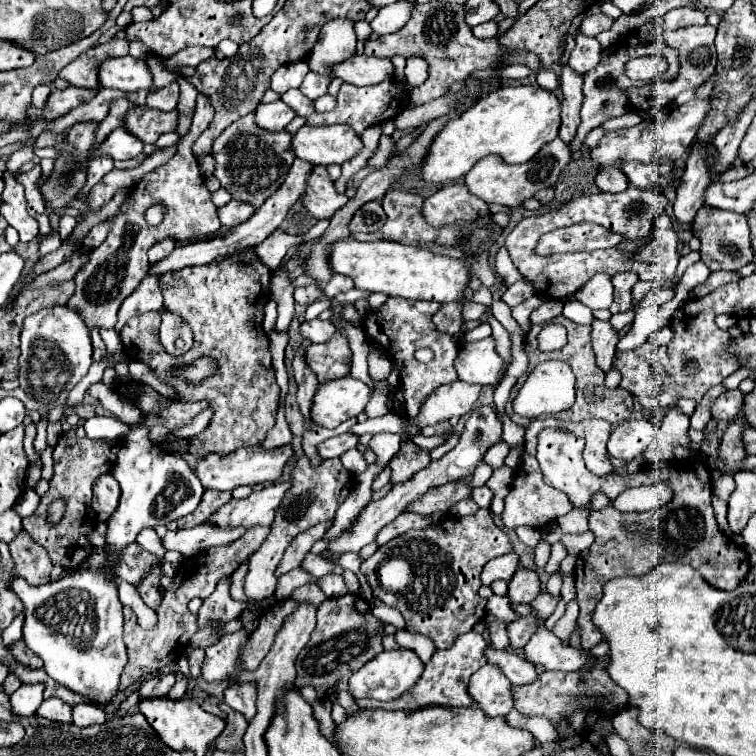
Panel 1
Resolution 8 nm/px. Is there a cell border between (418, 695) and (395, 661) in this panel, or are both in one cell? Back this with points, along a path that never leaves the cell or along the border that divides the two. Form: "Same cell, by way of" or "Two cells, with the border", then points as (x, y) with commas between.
Two cells, with the border (354, 699), (391, 701), (395, 698), (400, 698), (404, 693), (411, 690), (415, 684), (419, 683), (423, 675), (424, 664)

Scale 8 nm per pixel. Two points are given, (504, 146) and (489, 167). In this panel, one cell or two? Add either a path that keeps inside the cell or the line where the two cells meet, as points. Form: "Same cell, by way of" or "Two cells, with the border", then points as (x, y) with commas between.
Two cells, with the border (464, 178), (467, 172), (481, 158), (495, 155), (508, 165), (525, 164), (525, 162), (532, 160), (533, 156), (544, 145)

